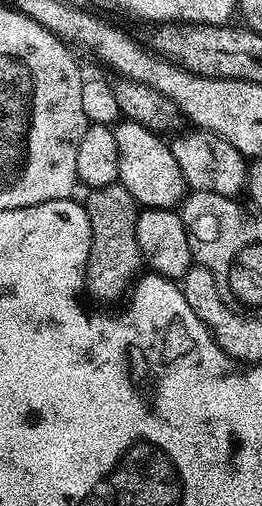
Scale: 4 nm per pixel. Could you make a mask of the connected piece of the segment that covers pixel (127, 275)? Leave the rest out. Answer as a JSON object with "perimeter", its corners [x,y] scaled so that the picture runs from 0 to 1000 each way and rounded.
{"perimeter":[[[450,358],[347,375],[344,393],[321,409],[347,451],[340,512],[324,524],[324,571],[401,597],[431,597],[462,579],[481,579],[500,555],[527,543],[523,526],[542,524],[531,482],[515,474],[531,409],[500,379],[485,379],[485,372],[469,372]]]}

